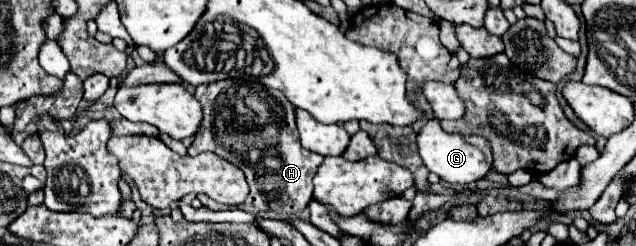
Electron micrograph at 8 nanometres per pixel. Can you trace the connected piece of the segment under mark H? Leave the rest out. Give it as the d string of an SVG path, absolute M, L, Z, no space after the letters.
M240 80L200 84L194 96L202 106L204 118L188 154L214 152L244 170L250 192L238 206L240 210L250 214L276 210L290 218L298 216L312 200L312 178L324 158L300 146L294 118L296 108L286 96L262 84Z

